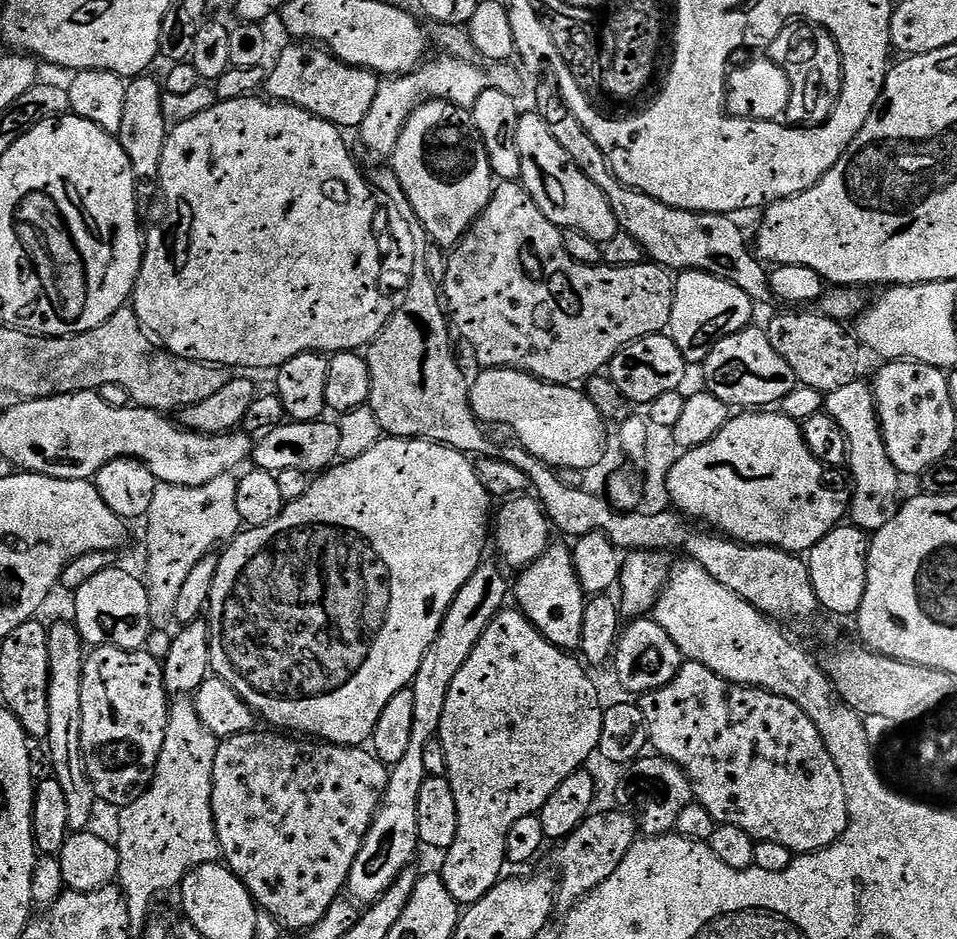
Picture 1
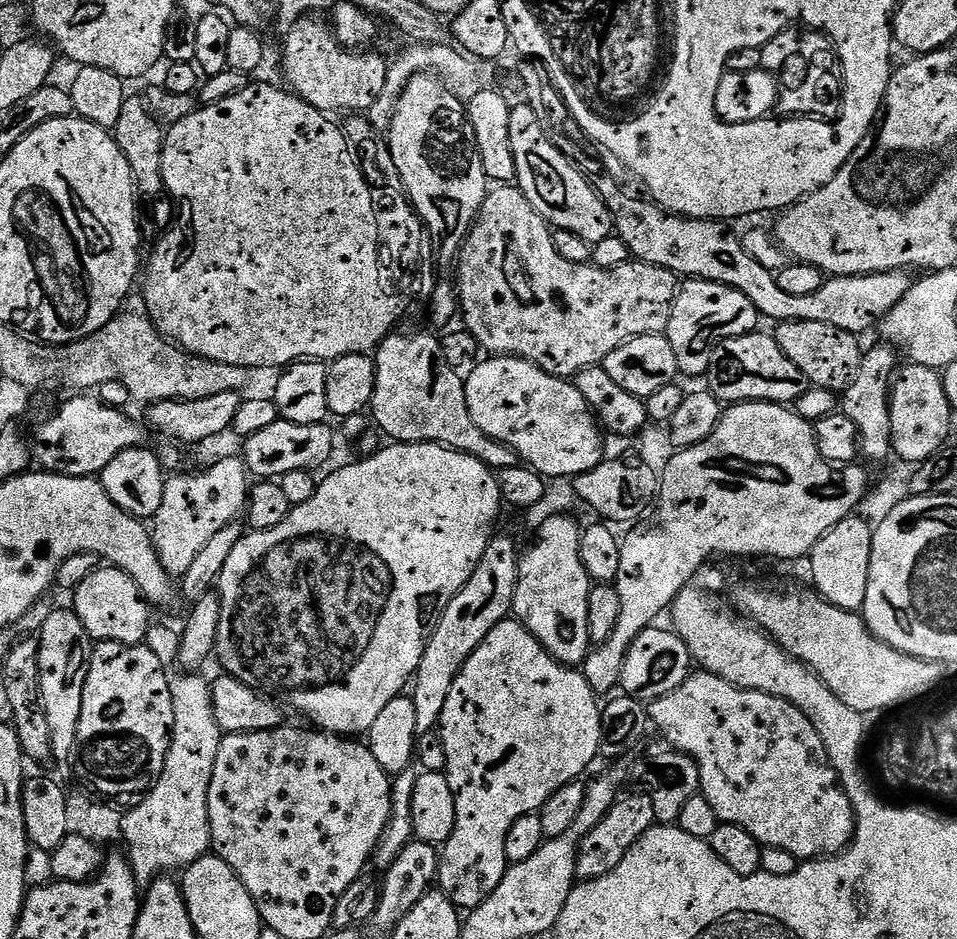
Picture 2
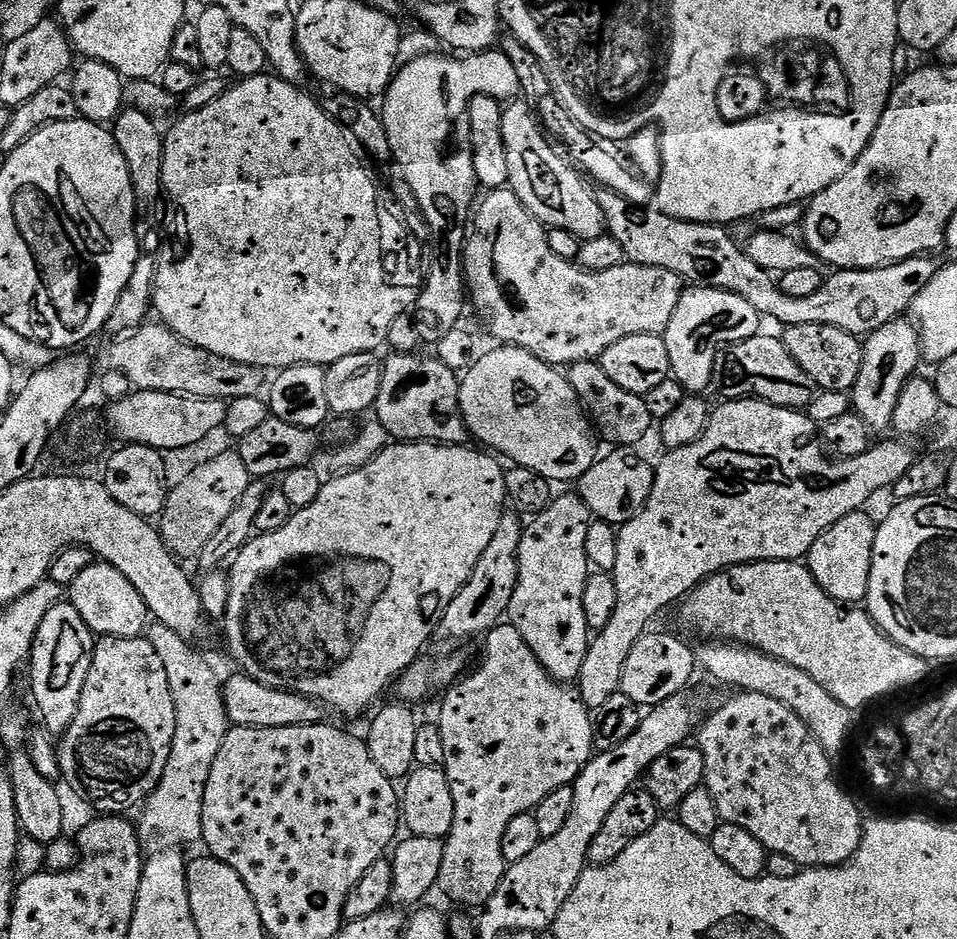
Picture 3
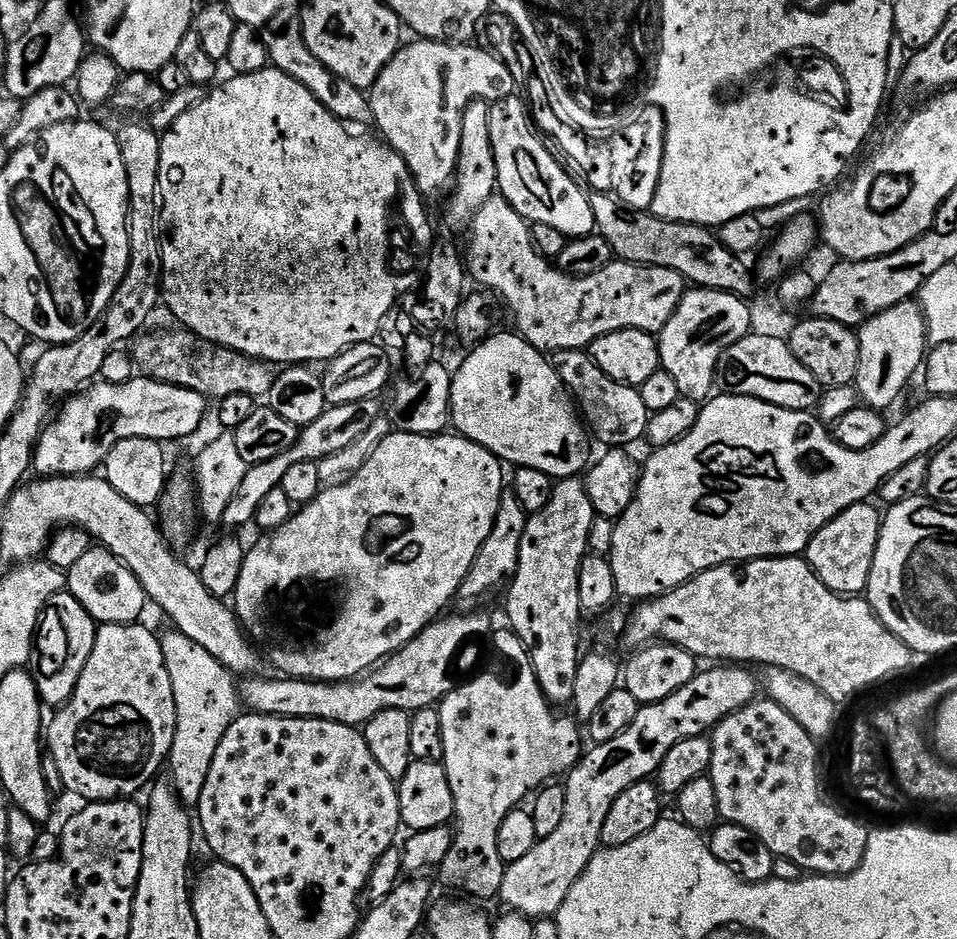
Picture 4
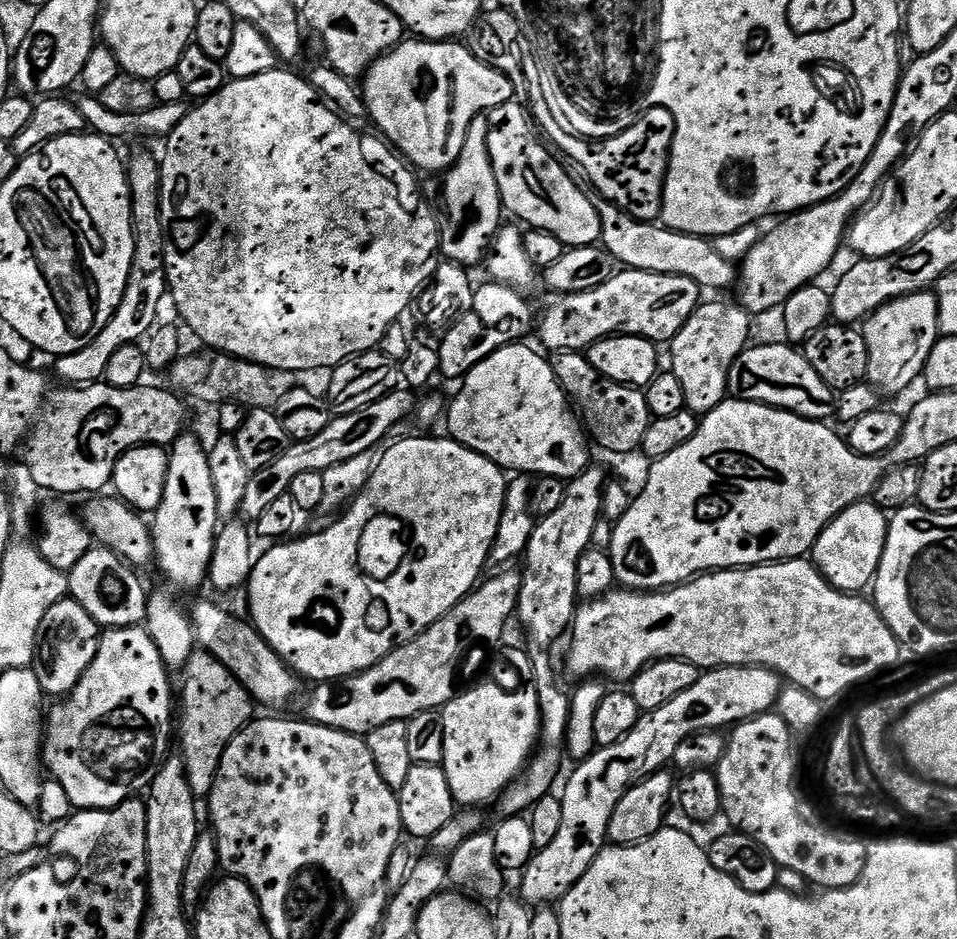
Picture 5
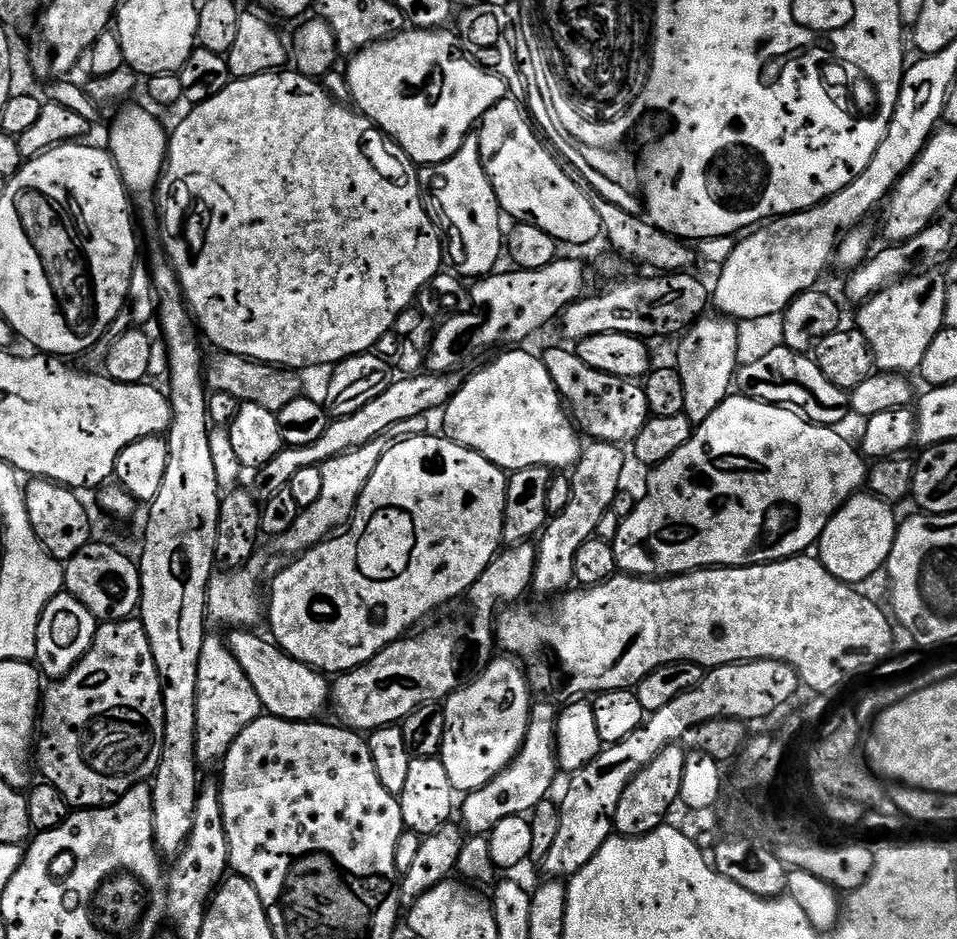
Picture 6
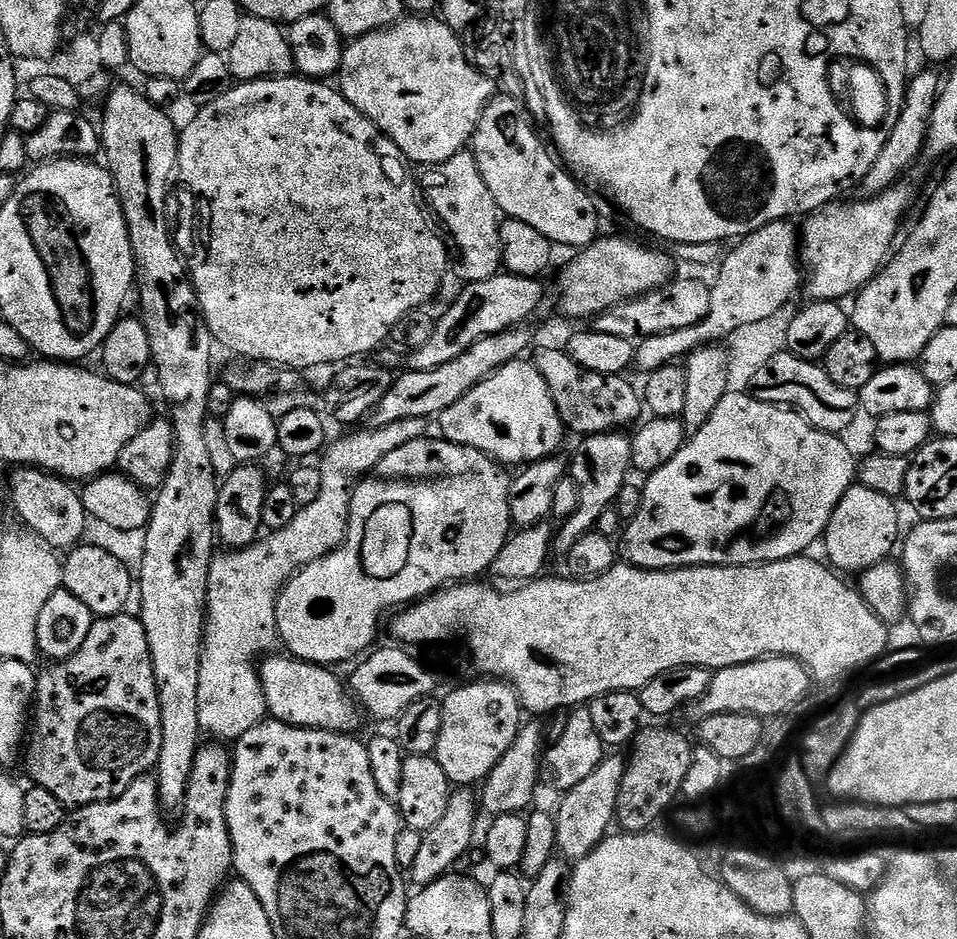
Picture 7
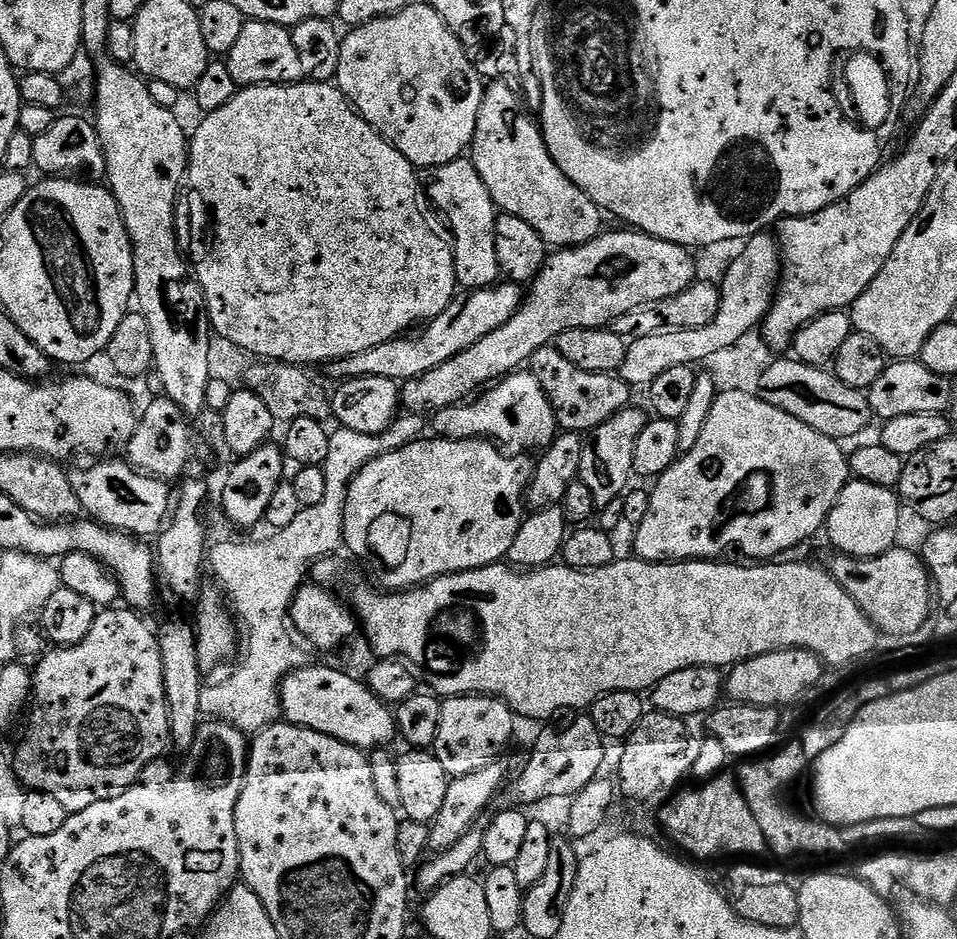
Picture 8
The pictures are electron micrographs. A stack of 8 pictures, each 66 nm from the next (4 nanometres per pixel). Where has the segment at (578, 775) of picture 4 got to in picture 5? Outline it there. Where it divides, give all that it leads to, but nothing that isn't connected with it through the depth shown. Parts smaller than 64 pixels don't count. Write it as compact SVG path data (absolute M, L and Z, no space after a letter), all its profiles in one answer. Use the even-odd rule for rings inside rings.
M747 664L701 671L698 682L694 682L690 690L682 690L678 698L670 698L670 702L666 702L661 708L645 711L634 726L634 730L626 734L626 738L605 748L597 747L592 755L579 761L575 765L576 769L573 770L572 777L568 780L568 785L565 786L564 792L562 791L562 826L554 837L554 842L550 842L550 846L539 849L532 857L532 861L523 868L522 875L519 877L521 878L519 895L532 906L548 906L563 900L566 893L580 881L582 874L586 874L586 870L592 865L597 854L606 847L614 806L618 806L620 799L639 780L645 780L647 776L653 776L654 773L661 771L671 761L678 746L682 746L685 738L693 736L695 732L724 730L739 724L742 720L749 720L761 716L763 712L773 711L780 700L781 691L782 677L772 668L755 668L753 664Z

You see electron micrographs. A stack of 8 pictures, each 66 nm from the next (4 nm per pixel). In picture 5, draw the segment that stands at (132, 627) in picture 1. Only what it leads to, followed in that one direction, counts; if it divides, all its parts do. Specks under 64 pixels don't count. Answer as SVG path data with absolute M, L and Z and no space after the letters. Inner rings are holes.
M94 546L67 575L71 599L77 600L86 614L105 629L131 628L145 623L149 593L144 592L143 582L136 577L137 569L118 553L103 546Z

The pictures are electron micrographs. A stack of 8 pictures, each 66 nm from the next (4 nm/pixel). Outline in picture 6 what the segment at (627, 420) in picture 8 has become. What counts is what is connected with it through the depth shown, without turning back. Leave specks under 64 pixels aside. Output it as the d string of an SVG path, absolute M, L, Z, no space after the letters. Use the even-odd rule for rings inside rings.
M592 442L589 445L589 448L587 445L581 451L580 461L575 464L570 476L572 481L570 506L566 506L562 514L551 517L538 537L531 591L537 592L540 596L555 597L573 583L574 554L578 554L582 542L596 536L598 521L602 514L612 510L614 498L622 489L620 479L624 476L625 449L618 444Z

